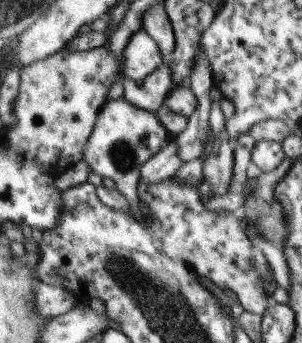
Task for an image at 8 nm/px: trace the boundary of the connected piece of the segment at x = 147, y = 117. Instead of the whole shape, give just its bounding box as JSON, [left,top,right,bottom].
[83,96,170,222]

